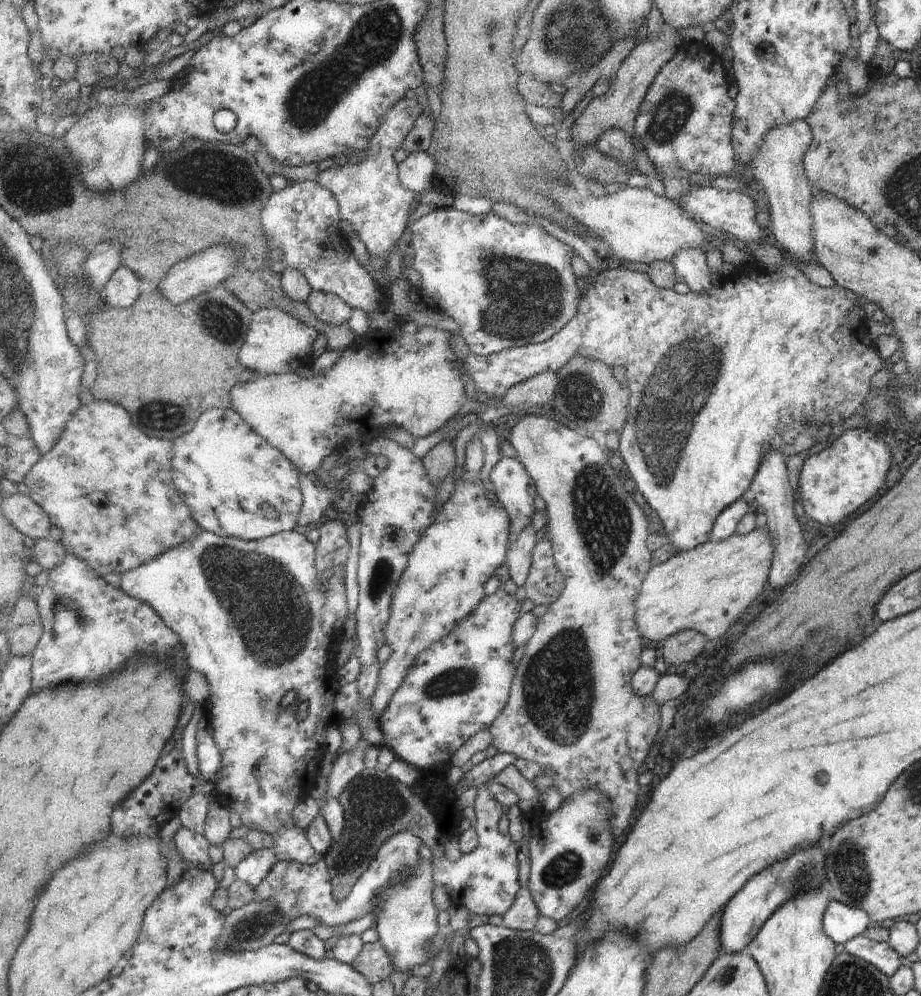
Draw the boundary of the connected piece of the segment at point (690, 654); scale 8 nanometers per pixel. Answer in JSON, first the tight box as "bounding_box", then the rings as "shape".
{"bounding_box":[662,630,707,666],"shape":[[[685,630],[669,639],[662,645],[663,658],[671,666],[693,662],[703,652],[707,638],[695,630]]]}

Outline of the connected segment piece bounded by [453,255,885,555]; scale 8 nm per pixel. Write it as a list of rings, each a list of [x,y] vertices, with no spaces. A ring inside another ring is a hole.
[[[784,255],[781,268],[777,268],[775,272],[767,272],[761,266],[757,266],[757,270],[753,268],[747,270],[747,266],[737,266],[736,272],[731,276],[712,282],[707,294],[695,294],[693,290],[690,290],[688,294],[679,294],[675,290],[657,286],[652,282],[648,272],[620,270],[616,266],[593,274],[588,280],[586,290],[585,298],[581,300],[579,314],[573,318],[572,322],[569,322],[568,326],[564,327],[564,330],[547,342],[511,348],[488,356],[480,356],[469,351],[463,358],[455,354],[453,360],[455,360],[459,374],[467,374],[476,389],[489,394],[489,405],[495,408],[503,407],[501,398],[505,398],[509,388],[539,374],[559,370],[575,356],[587,356],[587,358],[605,362],[608,366],[623,368],[627,374],[625,383],[629,386],[631,398],[629,398],[627,422],[620,434],[618,451],[626,465],[629,466],[633,478],[637,478],[637,486],[645,494],[643,497],[647,498],[646,502],[662,521],[666,531],[665,540],[675,548],[674,555],[679,552],[689,552],[695,546],[709,541],[709,532],[713,528],[713,522],[716,522],[716,518],[725,508],[736,502],[748,489],[757,471],[757,464],[761,464],[761,458],[765,458],[767,452],[781,450],[779,454],[787,457],[793,454],[807,455],[811,450],[820,448],[821,446],[815,446],[815,444],[825,442],[833,426],[842,424],[845,418],[855,414],[859,404],[868,396],[871,377],[885,366],[884,358],[879,358],[873,341],[867,336],[866,322],[859,314],[861,308],[859,298],[853,292],[841,288],[839,284],[834,284],[829,288],[820,288],[812,284],[786,255]]]

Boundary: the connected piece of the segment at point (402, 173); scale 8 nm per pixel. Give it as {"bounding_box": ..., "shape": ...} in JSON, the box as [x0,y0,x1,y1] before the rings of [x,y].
{"bounding_box":[397,151,437,195],"shape":[[[427,151],[411,153],[397,168],[401,185],[417,195],[434,187],[437,180],[435,159]]]}

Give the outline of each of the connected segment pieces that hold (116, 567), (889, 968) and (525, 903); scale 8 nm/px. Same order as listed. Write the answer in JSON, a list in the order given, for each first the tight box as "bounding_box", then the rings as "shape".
[{"bounding_box":[23,399,199,576],"shape":[[[94,399],[89,404],[82,405],[73,418],[67,422],[65,432],[61,436],[61,440],[47,455],[43,456],[33,470],[27,474],[27,478],[23,478],[23,484],[27,487],[29,497],[47,512],[51,518],[52,524],[62,531],[60,542],[65,546],[65,549],[71,550],[75,556],[79,556],[81,560],[85,560],[99,574],[100,576],[107,576],[107,574],[116,573],[118,575],[131,572],[135,568],[139,568],[145,562],[155,560],[157,556],[161,556],[167,548],[173,546],[181,546],[183,542],[189,542],[191,538],[195,538],[199,534],[199,524],[193,520],[189,506],[185,504],[185,500],[181,498],[181,494],[175,488],[175,480],[171,476],[171,462],[173,462],[173,441],[159,440],[159,438],[149,438],[144,434],[139,427],[133,423],[132,415],[123,406],[114,403],[111,399],[99,400]]]},{"bounding_box":[843,935,899,978],"shape":[[[863,935],[851,938],[843,944],[847,954],[853,954],[860,960],[875,966],[887,978],[899,968],[899,956],[885,942],[874,942]]]},{"bounding_box":[502,883,541,931],"shape":[[[527,883],[520,889],[511,910],[503,916],[502,926],[519,931],[535,931],[539,916],[541,916],[541,912]]]}]

